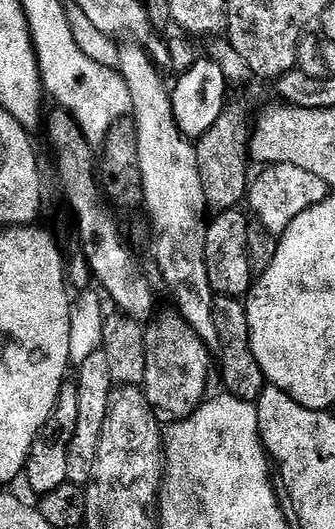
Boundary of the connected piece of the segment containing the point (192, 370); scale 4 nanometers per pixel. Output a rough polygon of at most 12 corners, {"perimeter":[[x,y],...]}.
{"perimeter":[[172,312],[146,334],[152,409],[194,411],[211,349]]}

